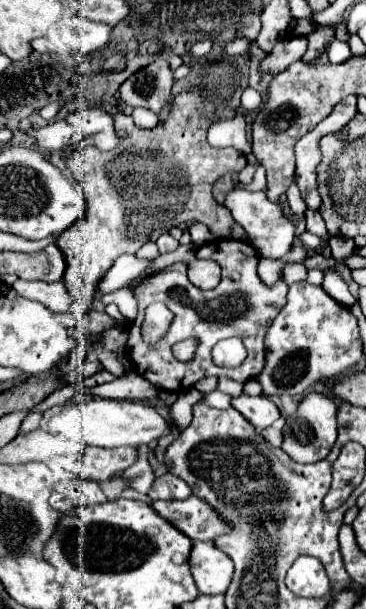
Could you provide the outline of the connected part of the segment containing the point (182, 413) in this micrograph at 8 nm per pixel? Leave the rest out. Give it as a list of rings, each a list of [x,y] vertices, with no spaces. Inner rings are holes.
[[[190,389],[188,393],[180,393],[178,401],[170,409],[170,421],[176,429],[184,431],[192,421],[192,405],[200,399],[200,393],[196,389]]]

